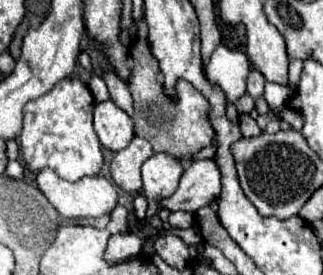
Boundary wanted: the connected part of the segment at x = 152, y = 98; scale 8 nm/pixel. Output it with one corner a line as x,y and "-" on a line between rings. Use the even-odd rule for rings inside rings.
139,18
139,32
129,48
133,58
133,70
129,78
129,90
133,94
133,122
135,134
149,140
155,152
163,152
173,156
175,160
183,162
193,158
199,150
213,144
215,130
209,122
209,102
207,98
193,88
189,82
177,82
177,98
171,98
163,92
163,84
159,84
159,64
157,58
151,54
147,44
147,22

